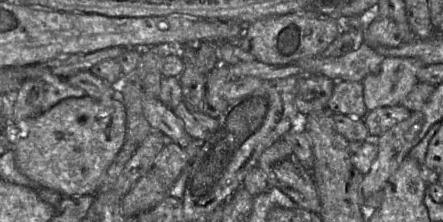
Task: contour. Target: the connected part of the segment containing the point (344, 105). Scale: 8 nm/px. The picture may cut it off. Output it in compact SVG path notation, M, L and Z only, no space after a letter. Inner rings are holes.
M335 81L328 109L336 114L363 119L368 110L364 103L362 81Z

